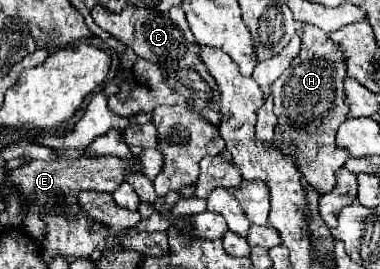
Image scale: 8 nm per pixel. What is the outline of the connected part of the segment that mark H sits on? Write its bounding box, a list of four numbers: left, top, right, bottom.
[272,25,348,195]

